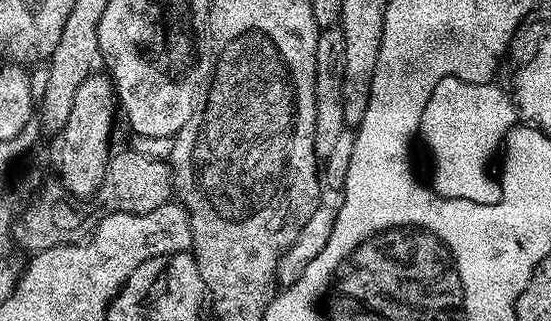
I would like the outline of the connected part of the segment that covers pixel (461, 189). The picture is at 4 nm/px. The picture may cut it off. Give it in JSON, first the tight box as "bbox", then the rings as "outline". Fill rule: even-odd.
{"bbox":[420,77,520,207],"outline":[[[444,77],[436,89],[432,89],[432,97],[428,97],[426,111],[422,115],[420,139],[426,142],[426,151],[430,154],[430,167],[434,170],[432,186],[439,195],[446,199],[467,199],[479,203],[481,207],[491,207],[502,196],[502,184],[490,172],[490,162],[499,154],[504,140],[510,130],[519,122],[520,116],[511,92],[505,86],[497,87],[497,82],[473,83],[456,77]]]}

